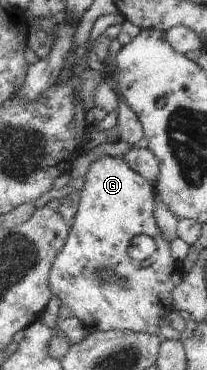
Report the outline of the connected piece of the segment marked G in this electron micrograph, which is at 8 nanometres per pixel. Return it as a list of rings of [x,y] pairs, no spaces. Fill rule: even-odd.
[[[102,156],[97,159],[90,165],[85,179],[84,187],[80,189],[77,212],[71,220],[69,238],[50,272],[50,291],[59,300],[59,307],[69,307],[73,316],[80,319],[90,331],[130,330],[160,335],[160,321],[174,309],[173,291],[182,283],[184,271],[182,265],[172,257],[170,243],[164,240],[158,227],[155,214],[158,194],[156,185],[146,179],[146,176],[134,171],[134,168],[119,156]],[[136,235],[149,235],[156,243],[156,252],[142,264],[128,255],[128,247],[132,243],[132,237]],[[102,270],[114,272],[117,280],[112,283],[105,282],[99,277]]]

